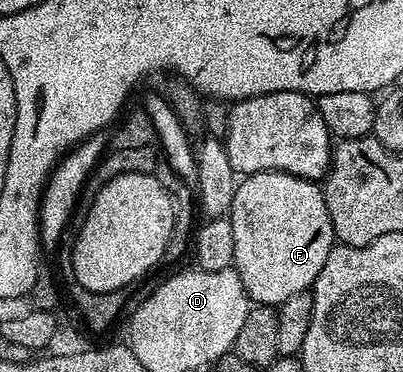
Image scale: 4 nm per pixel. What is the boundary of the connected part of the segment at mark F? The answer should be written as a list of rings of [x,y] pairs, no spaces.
[[[262,171],[245,175],[238,183],[236,194],[233,195],[232,206],[230,207],[230,225],[233,230],[233,268],[240,280],[244,283],[245,292],[250,296],[251,301],[260,306],[277,307],[281,306],[288,298],[294,297],[300,292],[311,289],[316,278],[323,269],[324,262],[327,261],[328,254],[335,245],[336,239],[334,235],[331,217],[327,210],[324,192],[319,183],[313,180],[302,179],[300,176],[290,175],[282,171]]]

